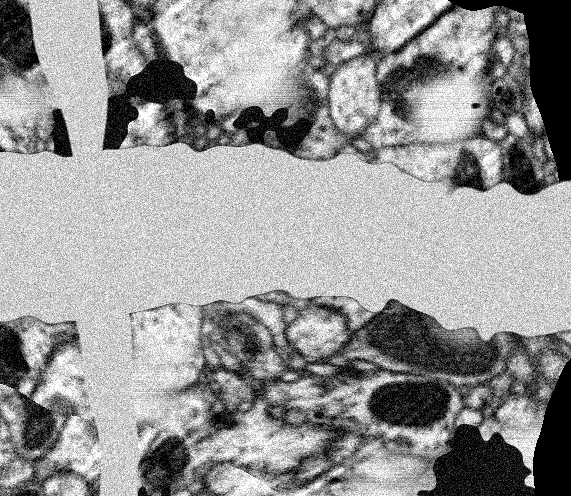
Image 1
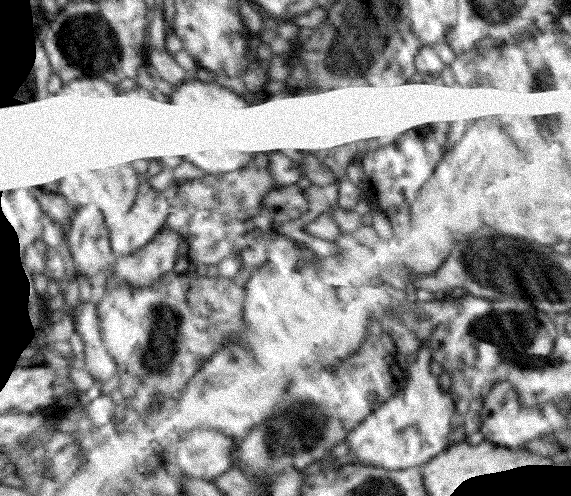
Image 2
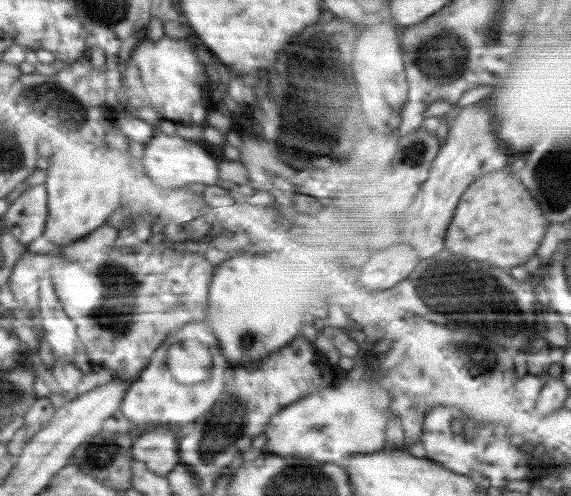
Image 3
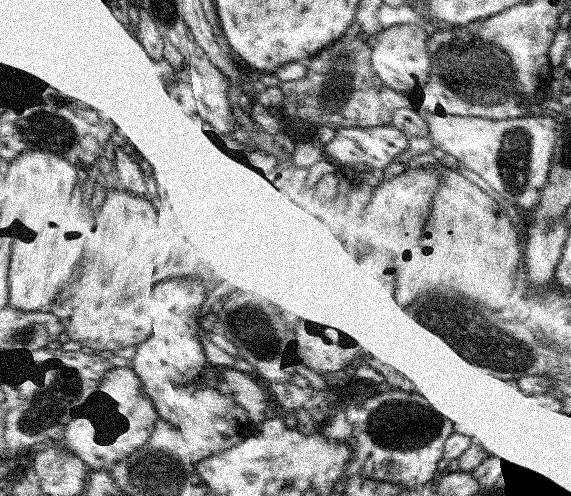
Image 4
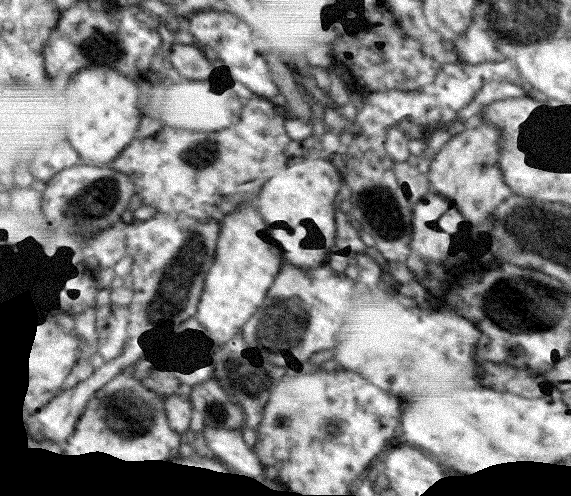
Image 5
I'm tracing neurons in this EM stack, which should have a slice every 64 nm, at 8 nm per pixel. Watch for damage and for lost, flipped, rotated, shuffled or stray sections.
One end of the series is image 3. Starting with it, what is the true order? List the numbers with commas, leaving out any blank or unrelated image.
3, 2, 1, 4, 5

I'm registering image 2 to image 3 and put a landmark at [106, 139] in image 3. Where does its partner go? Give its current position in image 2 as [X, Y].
[141, 82]

